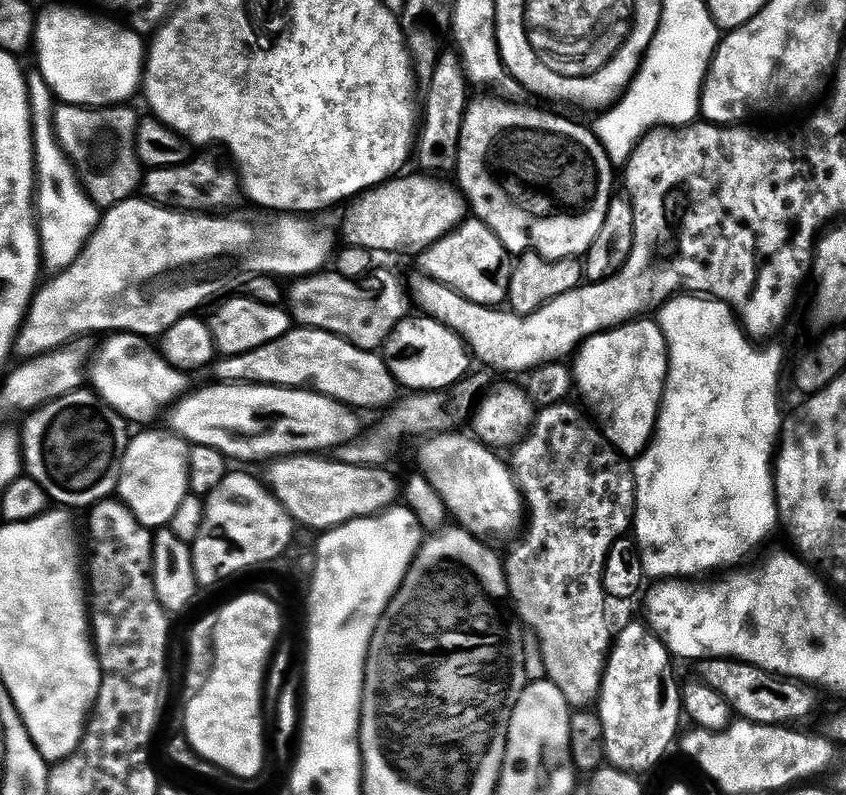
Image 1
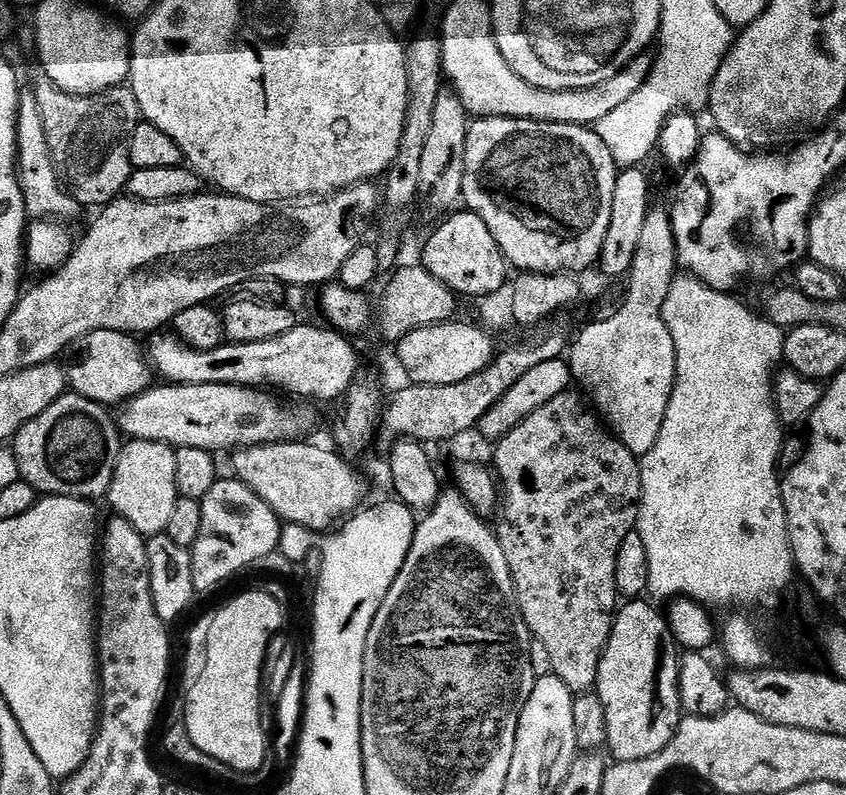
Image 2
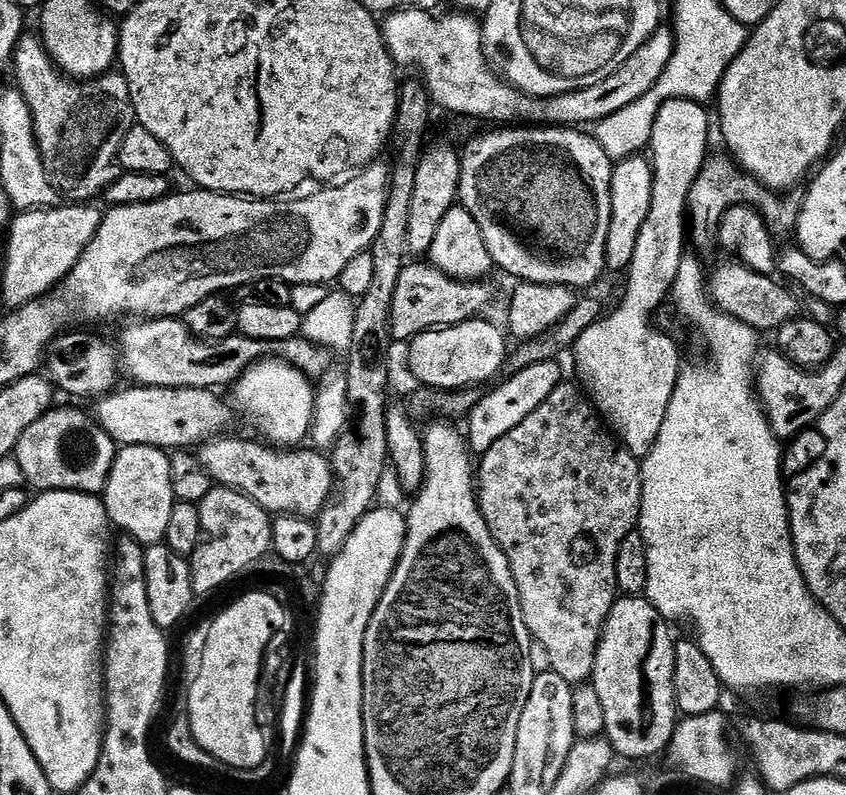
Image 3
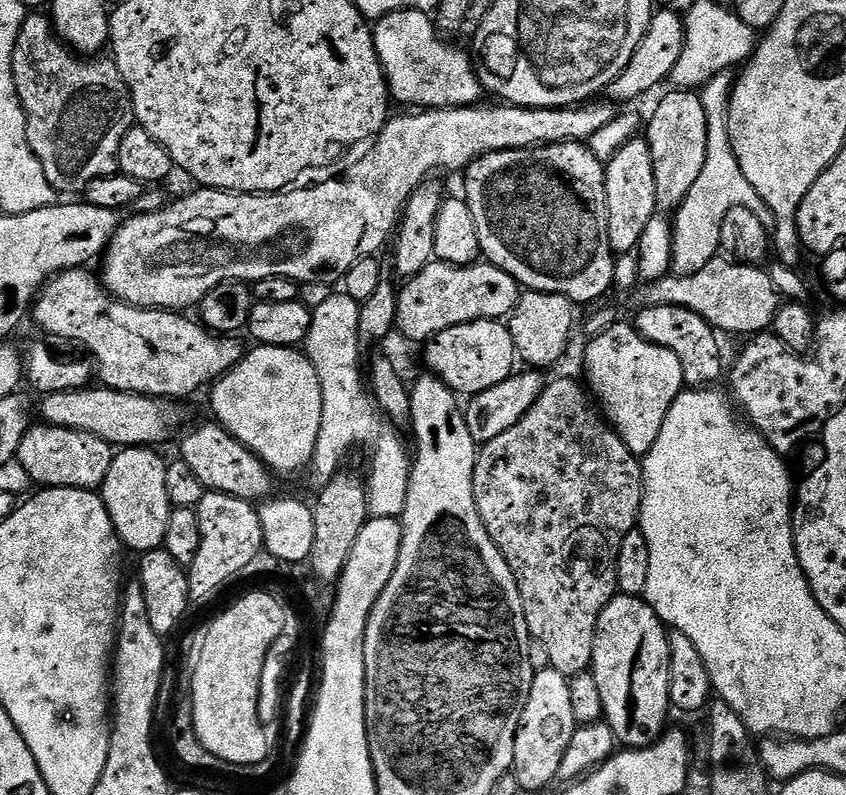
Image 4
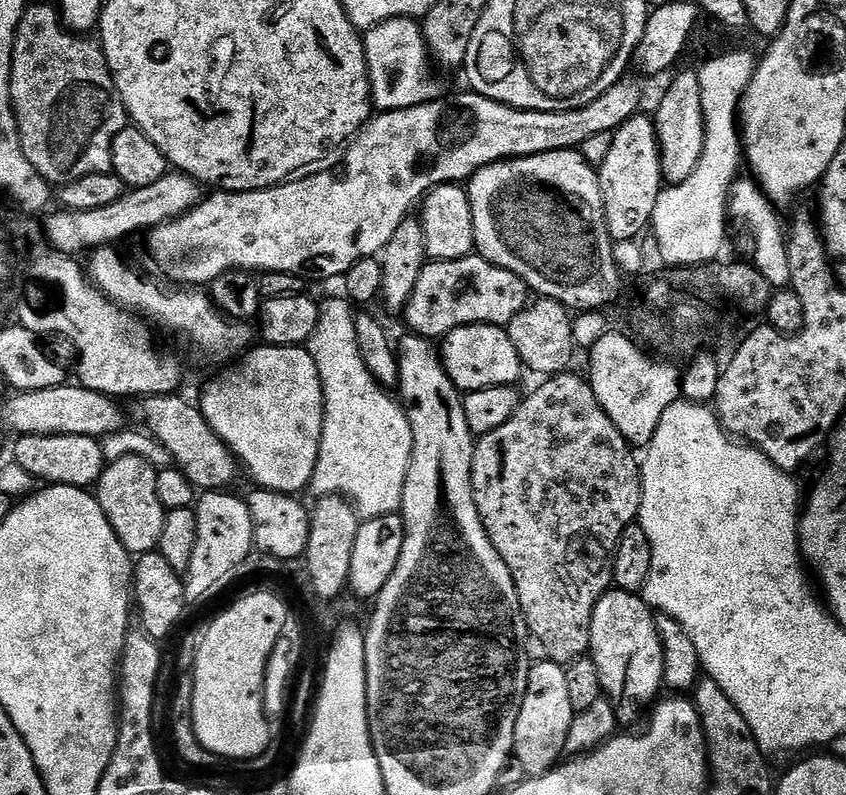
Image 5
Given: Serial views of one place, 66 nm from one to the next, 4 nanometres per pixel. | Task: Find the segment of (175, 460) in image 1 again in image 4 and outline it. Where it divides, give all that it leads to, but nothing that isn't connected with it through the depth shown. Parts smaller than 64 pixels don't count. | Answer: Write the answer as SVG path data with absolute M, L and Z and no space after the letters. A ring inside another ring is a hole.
M148 446L126 448L117 451L102 485L104 505L110 514L110 522L116 527L116 536L125 549L133 548L136 554L143 554L161 547L166 538L166 522L170 522L173 505L166 494L166 470L168 464L159 456L159 451Z

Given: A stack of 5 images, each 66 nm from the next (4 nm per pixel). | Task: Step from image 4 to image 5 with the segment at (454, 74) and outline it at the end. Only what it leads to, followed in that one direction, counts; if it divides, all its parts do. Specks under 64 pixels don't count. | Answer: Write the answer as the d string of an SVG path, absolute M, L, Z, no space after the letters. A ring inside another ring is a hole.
M399 16L363 33L368 79L372 81L372 103L377 113L406 110L439 101L440 84L432 77L433 61L424 41L424 29L415 19Z

